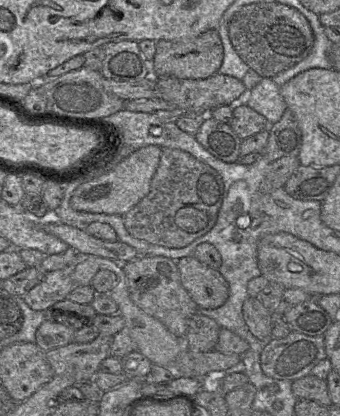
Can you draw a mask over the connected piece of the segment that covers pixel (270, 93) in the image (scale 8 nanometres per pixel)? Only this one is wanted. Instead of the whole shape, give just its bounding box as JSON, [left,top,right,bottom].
[246,78,287,125]

